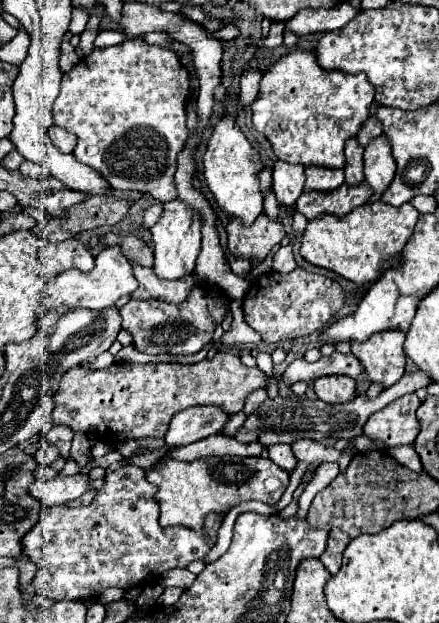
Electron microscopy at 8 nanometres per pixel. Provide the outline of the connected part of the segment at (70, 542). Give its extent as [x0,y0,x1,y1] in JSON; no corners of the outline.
[23,464,223,602]

